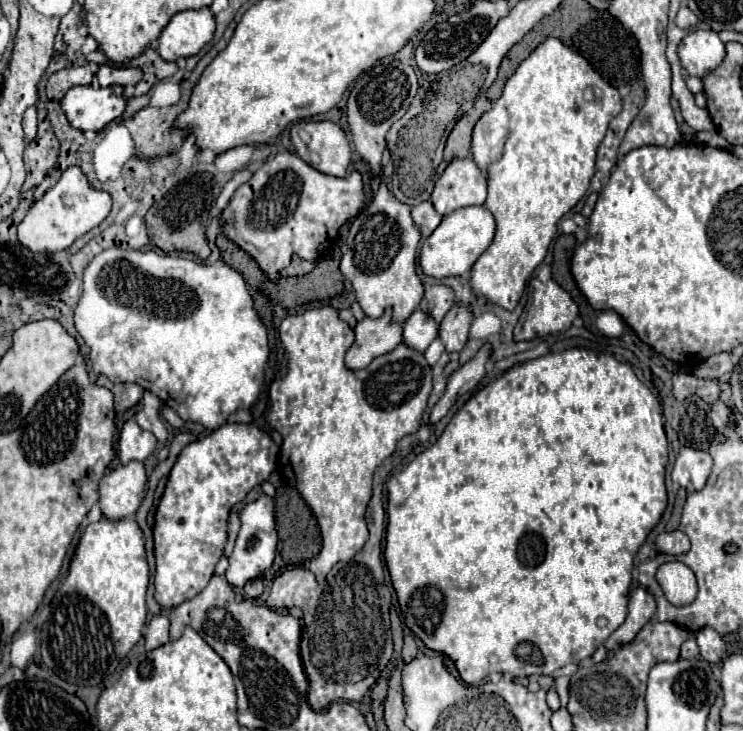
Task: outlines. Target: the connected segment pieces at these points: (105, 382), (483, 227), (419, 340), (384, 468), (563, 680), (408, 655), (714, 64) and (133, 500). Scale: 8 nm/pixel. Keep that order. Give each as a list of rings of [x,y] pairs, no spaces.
[[[98,376],[96,384],[108,388],[114,394],[114,408],[116,408],[116,412],[122,412],[122,410],[128,410],[130,406],[134,406],[142,398],[142,392],[144,392],[136,384],[112,384],[106,376]]]
[[[468,206],[460,208],[442,218],[440,226],[422,242],[420,248],[420,268],[426,276],[432,278],[448,278],[462,276],[470,272],[472,264],[480,258],[480,254],[488,248],[494,236],[494,216],[484,206]]]
[[[422,310],[412,312],[410,320],[404,322],[402,342],[408,344],[408,348],[424,352],[436,336],[438,336],[438,324],[432,320],[432,316],[424,314]]]
[[[396,452],[388,462],[378,468],[374,478],[374,496],[366,510],[366,522],[370,538],[354,558],[344,564],[338,562],[326,576],[328,588],[318,584],[310,570],[289,568],[274,578],[266,604],[270,608],[298,606],[304,612],[304,630],[300,642],[300,658],[308,676],[308,702],[314,710],[324,710],[338,700],[360,702],[380,678],[382,670],[392,658],[392,634],[390,634],[390,590],[384,588],[382,570],[382,534],[384,534],[384,506],[382,484],[394,464],[402,460]]]
[[[559,676],[555,679],[555,689],[559,695],[560,703],[566,706],[569,700],[570,678]]]
[[[406,636],[406,638],[404,638],[404,648],[402,648],[402,658],[404,658],[404,662],[406,662],[406,664],[412,662],[412,660],[416,658],[416,654],[418,654],[418,648],[416,648],[414,638],[412,638],[412,636]]]
[[[692,30],[678,44],[678,56],[690,76],[704,78],[722,64],[726,48],[714,30]]]
[[[128,462],[110,470],[98,488],[98,504],[108,520],[134,516],[142,504],[146,488],[146,472],[142,462]]]

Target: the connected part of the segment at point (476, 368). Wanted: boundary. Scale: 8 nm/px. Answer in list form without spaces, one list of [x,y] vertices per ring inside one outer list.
[[[486,343],[470,362],[466,362],[462,368],[458,368],[458,370],[450,376],[448,388],[446,388],[444,396],[442,396],[442,398],[438,400],[438,404],[432,408],[432,414],[430,414],[432,426],[438,424],[438,420],[446,416],[446,412],[452,408],[452,404],[456,402],[456,398],[458,398],[460,394],[466,394],[468,390],[472,390],[485,376],[485,365],[490,358],[491,352],[491,345]]]

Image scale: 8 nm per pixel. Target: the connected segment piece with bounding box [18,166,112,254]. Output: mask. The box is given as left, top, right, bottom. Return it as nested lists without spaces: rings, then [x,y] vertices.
[[[70,166],[70,168],[66,168],[66,170],[62,172],[60,180],[58,180],[52,188],[48,188],[46,194],[44,194],[40,200],[36,200],[36,202],[30,206],[26,218],[18,224],[18,240],[20,240],[20,244],[22,244],[26,250],[30,250],[30,252],[46,252],[46,254],[50,254],[50,252],[66,250],[68,246],[72,246],[72,242],[74,242],[76,238],[84,236],[88,230],[92,230],[94,226],[98,226],[98,224],[108,216],[110,208],[112,208],[112,198],[110,198],[110,194],[106,194],[106,192],[102,192],[102,190],[94,190],[94,188],[86,182],[84,172],[82,172],[78,166]]]

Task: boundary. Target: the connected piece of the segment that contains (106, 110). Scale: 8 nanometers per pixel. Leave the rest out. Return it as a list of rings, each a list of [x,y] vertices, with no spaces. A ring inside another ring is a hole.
[[[72,86],[64,94],[64,100],[60,100],[60,108],[64,108],[72,128],[82,132],[100,132],[122,116],[126,100],[122,98],[122,86]]]

